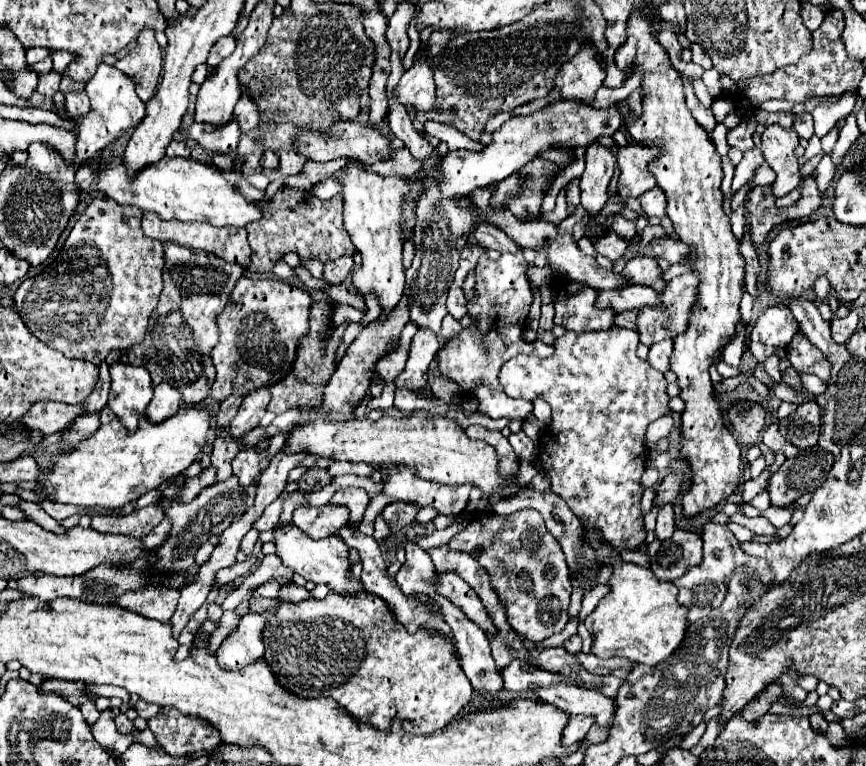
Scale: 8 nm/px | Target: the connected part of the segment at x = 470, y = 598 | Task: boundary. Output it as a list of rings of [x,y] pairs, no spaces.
[[[443,573],[443,575],[437,575],[437,581],[439,581],[437,591],[443,597],[447,597],[453,605],[457,605],[481,631],[485,631],[489,639],[493,637],[493,633],[497,633],[497,627],[493,625],[481,599],[461,577],[457,577],[455,573]]]

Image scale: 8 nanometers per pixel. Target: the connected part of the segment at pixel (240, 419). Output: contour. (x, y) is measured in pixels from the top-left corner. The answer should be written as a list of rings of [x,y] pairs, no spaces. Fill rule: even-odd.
[[[271,387],[269,389],[257,389],[257,393],[251,393],[249,397],[243,397],[243,403],[239,407],[237,417],[231,421],[231,437],[241,437],[249,429],[257,427],[261,417],[265,415],[265,407],[271,399]]]

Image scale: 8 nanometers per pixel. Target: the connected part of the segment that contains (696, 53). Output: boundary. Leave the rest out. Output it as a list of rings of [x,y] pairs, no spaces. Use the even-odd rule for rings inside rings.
[[[691,43],[691,51],[693,51],[693,63],[697,63],[697,65],[701,65],[701,67],[711,67],[711,61],[709,61],[709,57],[707,57],[707,53],[701,49],[701,45],[697,45],[697,43]]]

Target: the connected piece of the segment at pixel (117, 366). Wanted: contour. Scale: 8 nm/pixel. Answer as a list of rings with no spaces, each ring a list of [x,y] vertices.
[[[121,361],[111,365],[111,391],[107,405],[129,431],[137,429],[137,421],[145,413],[151,397],[153,385],[147,369],[125,365]]]

